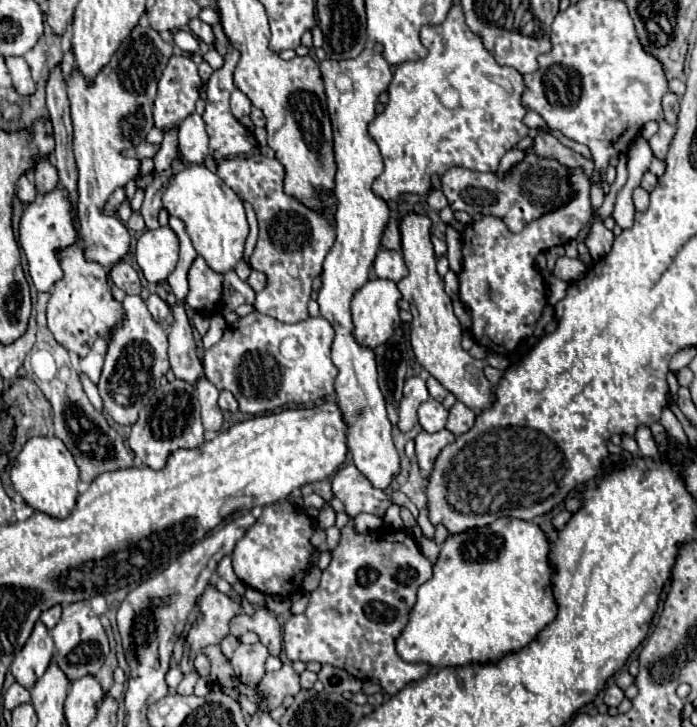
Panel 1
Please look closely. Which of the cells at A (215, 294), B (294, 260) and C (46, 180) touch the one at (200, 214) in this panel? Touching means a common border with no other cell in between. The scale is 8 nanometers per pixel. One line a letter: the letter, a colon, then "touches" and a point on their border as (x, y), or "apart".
A: touches (208, 265)
B: touches (228, 186)
C: apart

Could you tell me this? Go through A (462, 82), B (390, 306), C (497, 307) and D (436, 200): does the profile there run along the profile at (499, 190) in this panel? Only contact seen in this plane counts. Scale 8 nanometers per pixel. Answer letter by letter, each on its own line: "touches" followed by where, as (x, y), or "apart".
A: touches (468, 169)
B: apart
C: touches (541, 215)
D: touches (444, 195)

